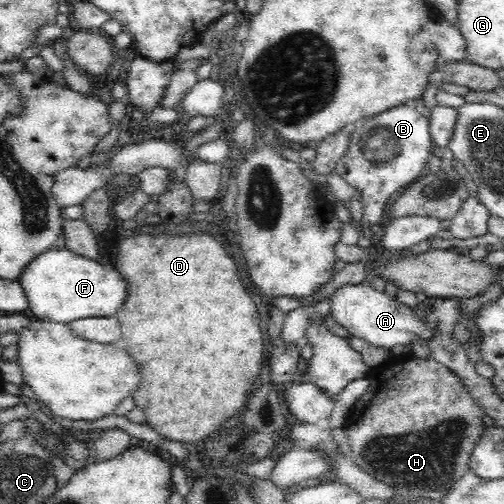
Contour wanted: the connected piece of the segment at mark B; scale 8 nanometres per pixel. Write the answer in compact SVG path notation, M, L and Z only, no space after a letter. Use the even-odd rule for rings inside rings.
M407 105L381 112L355 123L346 154L338 160L335 169L356 192L360 192L363 220L369 226L386 220L386 204L394 192L416 181L427 171L433 152L428 119L425 111Z

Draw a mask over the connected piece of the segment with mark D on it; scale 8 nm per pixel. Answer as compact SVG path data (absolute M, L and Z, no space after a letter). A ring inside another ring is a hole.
M192 233L182 236L138 234L121 240L117 249L116 266L120 275L126 279L128 291L123 308L117 316L122 330L121 338L114 341L113 345L117 349L126 350L129 356L140 366L142 380L133 392L135 406L142 408L146 415L145 422L160 436L170 441L182 442L189 448L197 450L207 438L210 438L227 422L228 418L232 418L240 412L240 408L246 402L246 392L250 390L250 386L260 375L264 361L263 349L266 348L266 345L262 343L264 338L262 338L256 304L242 285L242 281L237 278L237 265L232 257L226 254L222 245L208 233Z

